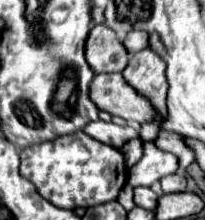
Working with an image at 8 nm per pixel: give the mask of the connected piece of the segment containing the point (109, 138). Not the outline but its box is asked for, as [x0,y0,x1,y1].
[84,120,138,148]

